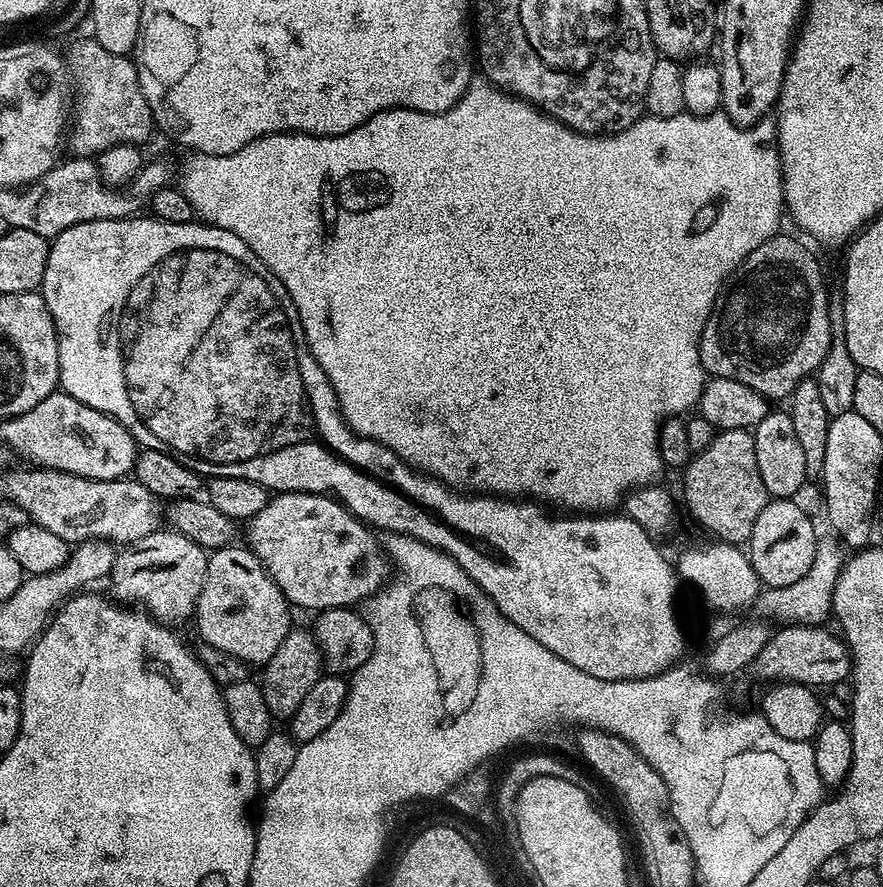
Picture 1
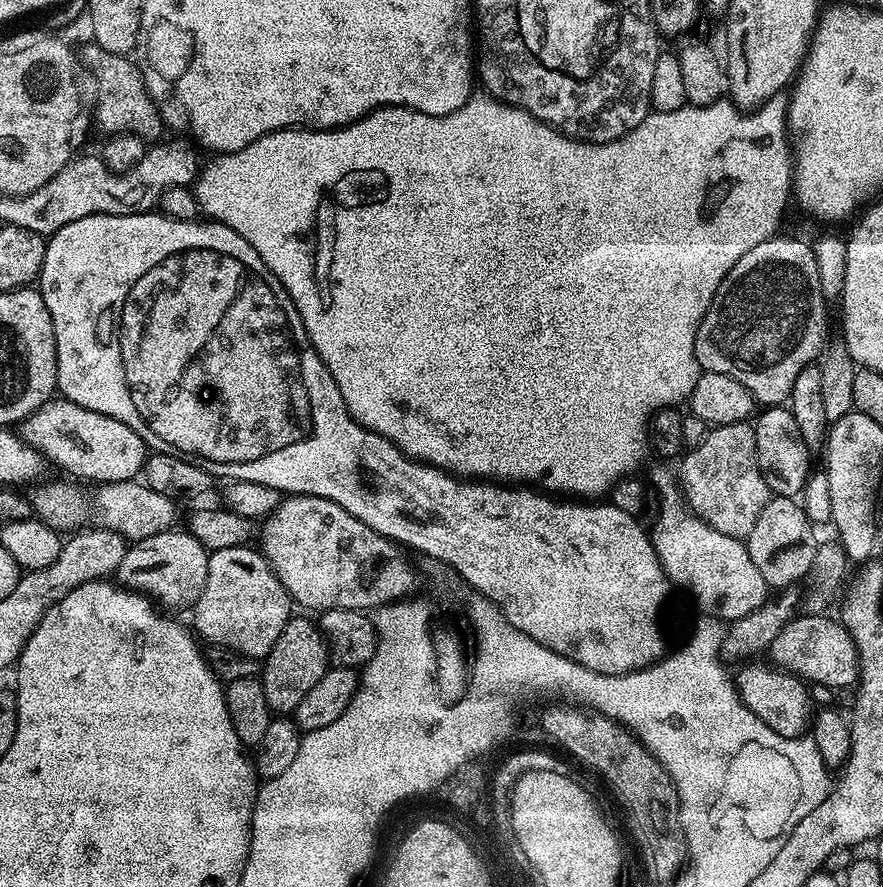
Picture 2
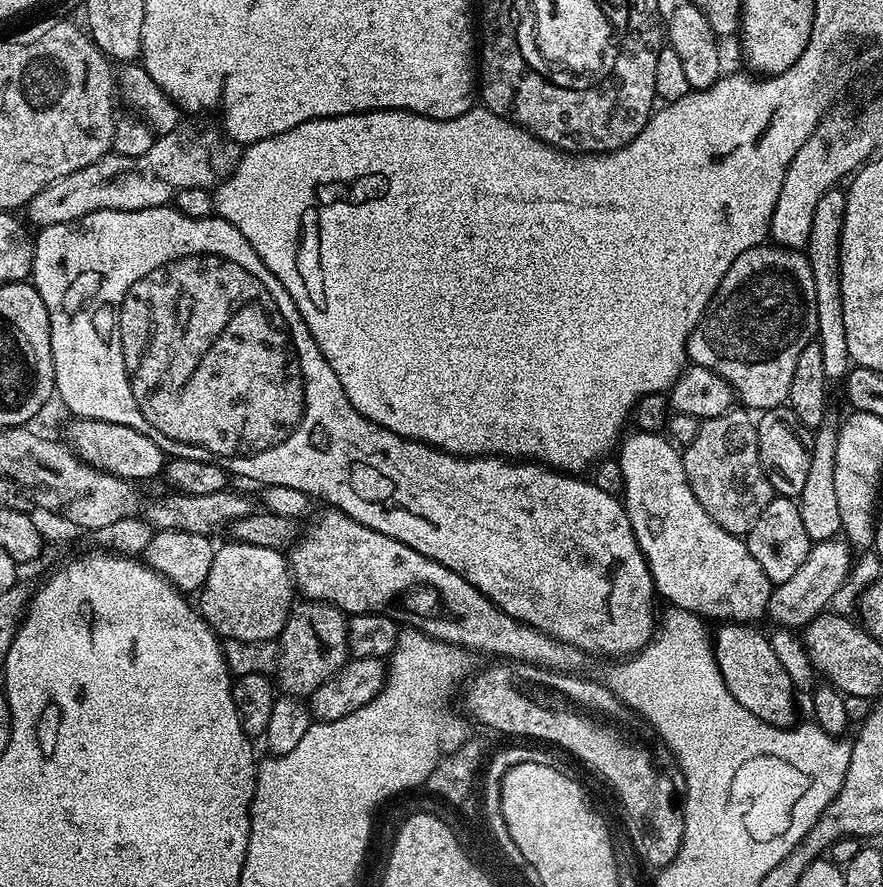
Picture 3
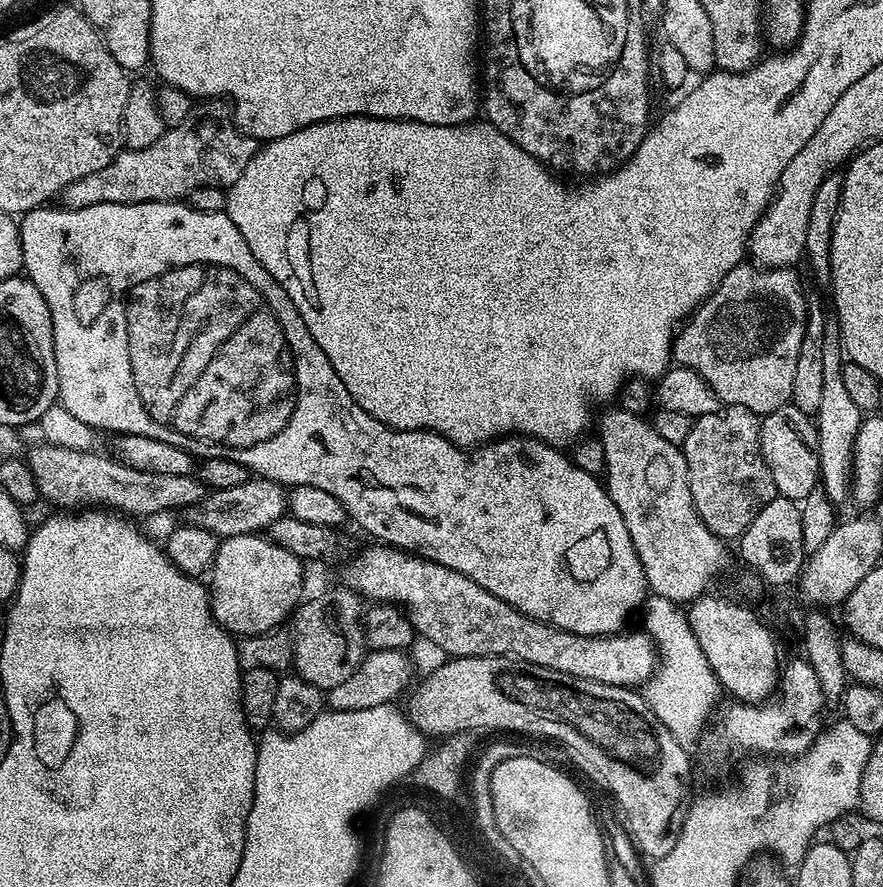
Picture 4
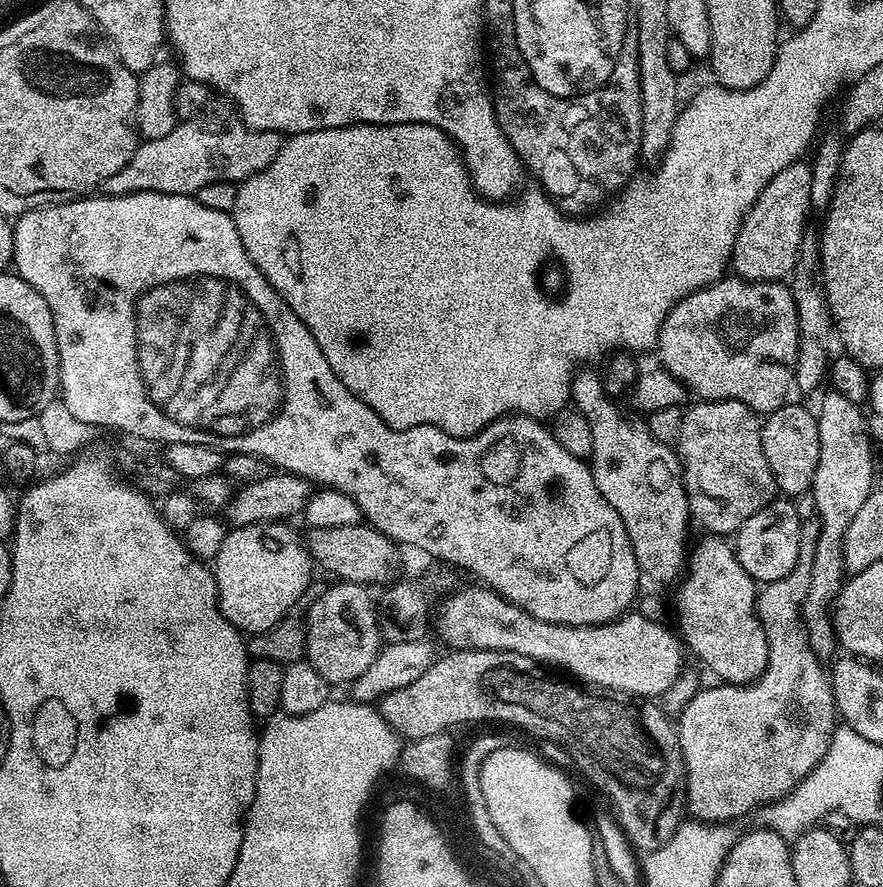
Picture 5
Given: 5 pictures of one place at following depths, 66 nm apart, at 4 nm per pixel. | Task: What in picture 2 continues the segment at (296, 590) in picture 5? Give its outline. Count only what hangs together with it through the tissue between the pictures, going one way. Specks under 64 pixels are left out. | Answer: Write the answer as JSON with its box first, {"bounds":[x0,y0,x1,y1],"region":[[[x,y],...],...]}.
{"bounds":[192,546,294,658],"region":[[[252,546],[231,548],[230,550],[218,550],[209,555],[206,586],[195,602],[196,613],[193,614],[192,620],[196,623],[195,631],[201,637],[204,635],[209,640],[207,642],[209,645],[233,648],[236,652],[242,652],[247,656],[263,658],[268,655],[274,642],[278,642],[278,634],[282,634],[286,622],[293,615],[294,604],[288,591],[276,576],[276,571],[268,565],[267,558],[257,549],[255,552],[254,549],[255,547]]]}

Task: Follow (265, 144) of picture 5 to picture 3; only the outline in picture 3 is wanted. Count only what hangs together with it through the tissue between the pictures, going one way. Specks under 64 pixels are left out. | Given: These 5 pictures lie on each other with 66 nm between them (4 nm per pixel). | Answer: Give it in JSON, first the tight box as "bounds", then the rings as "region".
{"bounds":[26,118,242,229],"region":[[[188,118],[174,130],[164,136],[157,135],[146,154],[137,156],[118,156],[109,154],[90,166],[82,166],[82,170],[74,170],[38,190],[32,201],[26,205],[26,220],[29,225],[36,224],[37,229],[54,226],[62,222],[74,222],[78,218],[86,218],[86,214],[94,214],[98,210],[122,210],[137,212],[147,208],[163,208],[178,194],[178,190],[191,188],[215,189],[220,181],[225,180],[238,166],[242,155],[241,145],[235,144],[219,127],[207,124],[204,118]]]}

